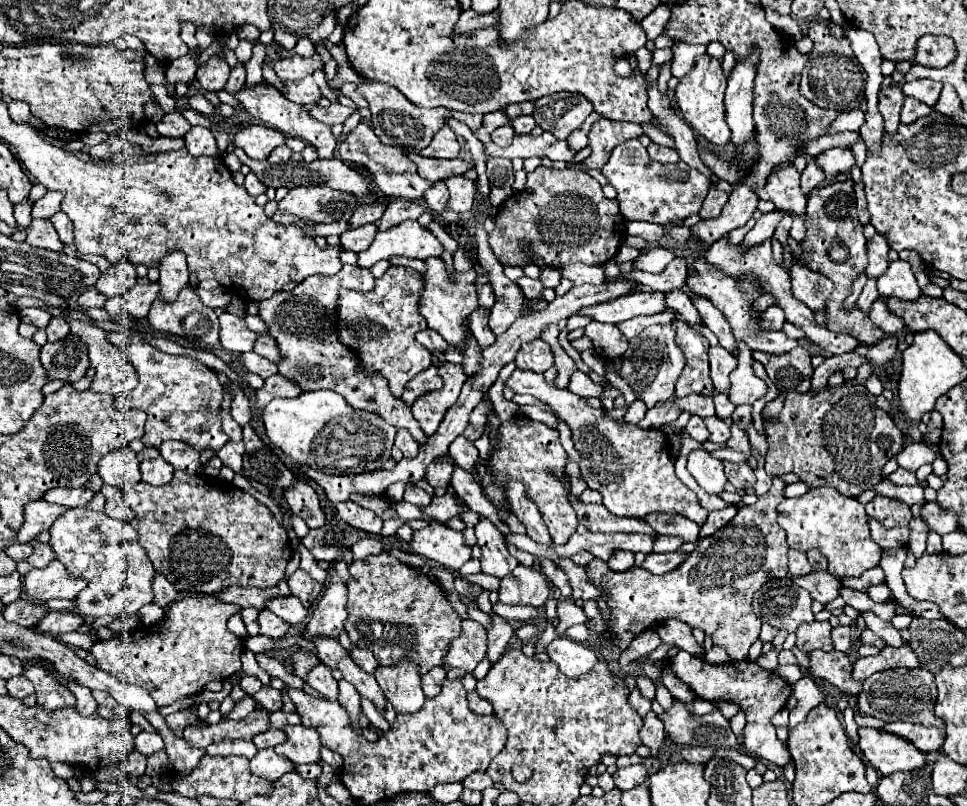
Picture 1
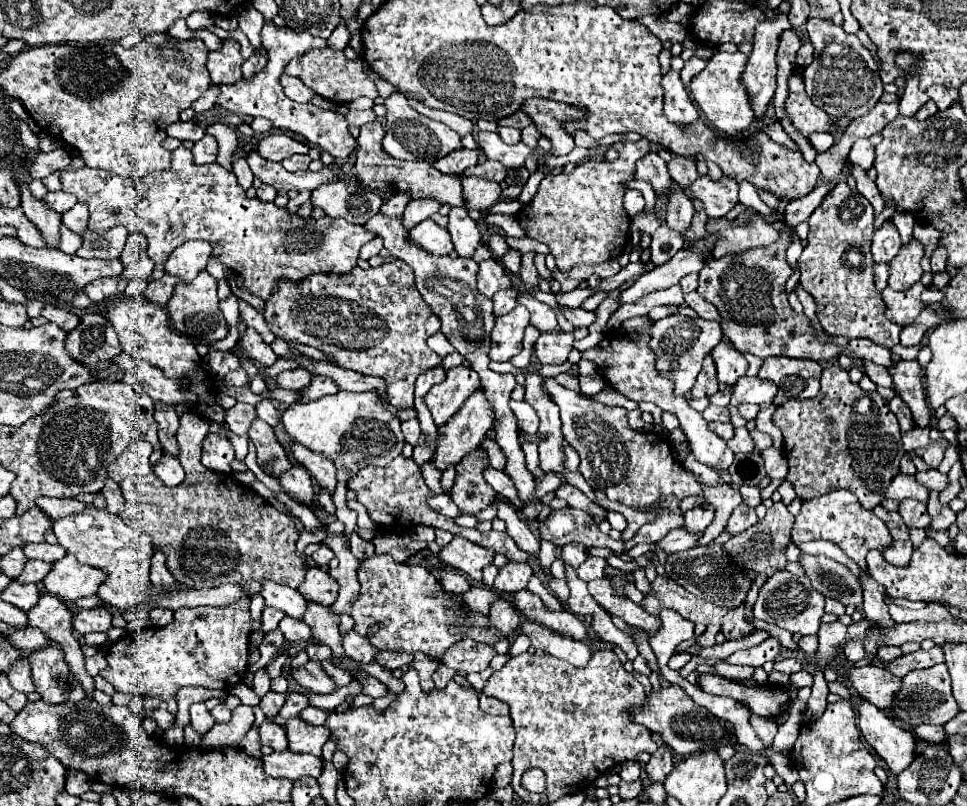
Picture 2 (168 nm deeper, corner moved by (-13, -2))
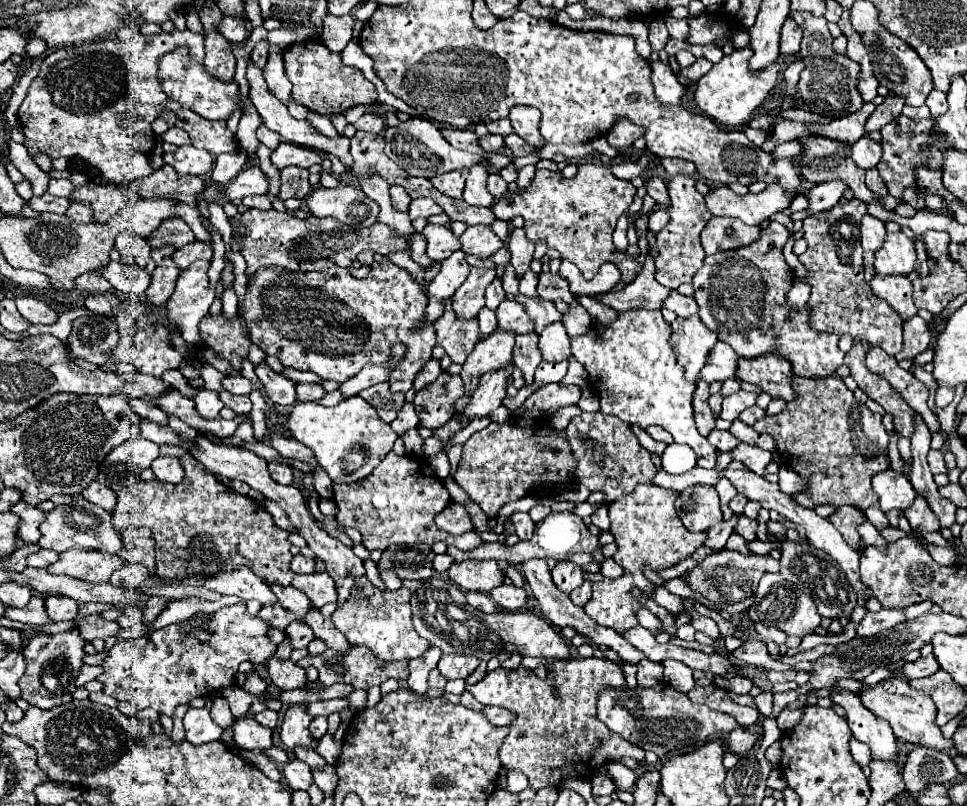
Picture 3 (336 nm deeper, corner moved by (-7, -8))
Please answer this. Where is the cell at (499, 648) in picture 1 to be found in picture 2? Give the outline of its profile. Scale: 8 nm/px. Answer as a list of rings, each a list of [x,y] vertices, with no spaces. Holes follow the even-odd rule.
[[[497,598],[491,608],[489,608],[489,618],[493,622],[493,626],[503,632],[505,636],[513,634],[513,630],[519,626],[519,612],[517,608],[511,604],[511,600],[507,598]]]

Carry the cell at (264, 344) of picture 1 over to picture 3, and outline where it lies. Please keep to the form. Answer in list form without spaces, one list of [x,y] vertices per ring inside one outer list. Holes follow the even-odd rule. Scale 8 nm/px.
[[[383,382],[379,386],[369,386],[367,390],[363,390],[363,398],[367,402],[371,402],[371,406],[377,408],[379,416],[385,422],[391,422],[397,418],[397,412],[403,408],[405,404],[405,394],[391,394],[389,392],[389,384]]]

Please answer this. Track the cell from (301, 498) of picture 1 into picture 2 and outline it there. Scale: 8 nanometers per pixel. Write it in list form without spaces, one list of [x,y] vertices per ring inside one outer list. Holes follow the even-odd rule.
[[[293,466],[289,472],[283,472],[279,476],[281,486],[293,494],[297,500],[305,502],[305,504],[315,504],[315,488],[313,488],[313,480],[309,476],[309,472],[305,472],[305,468],[301,466]]]

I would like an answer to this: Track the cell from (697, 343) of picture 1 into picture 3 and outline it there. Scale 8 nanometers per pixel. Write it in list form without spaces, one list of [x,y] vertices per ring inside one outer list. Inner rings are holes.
[[[699,378],[695,394],[693,394],[693,418],[697,422],[699,434],[703,434],[703,436],[707,436],[711,432],[711,428],[715,428],[715,416],[711,414],[707,398],[709,398],[709,384]]]

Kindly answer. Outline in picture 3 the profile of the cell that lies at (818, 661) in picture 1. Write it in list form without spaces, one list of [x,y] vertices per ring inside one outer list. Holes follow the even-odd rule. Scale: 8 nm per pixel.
[[[893,676],[893,678],[887,678],[887,680],[875,684],[875,686],[867,686],[863,692],[859,692],[859,698],[861,698],[863,706],[869,708],[877,718],[887,720],[891,724],[897,738],[901,738],[905,742],[929,746],[935,750],[949,750],[951,748],[951,740],[945,740],[941,736],[941,730],[935,726],[935,714],[937,714],[935,704],[921,690],[913,690],[905,678],[901,680],[901,678]]]

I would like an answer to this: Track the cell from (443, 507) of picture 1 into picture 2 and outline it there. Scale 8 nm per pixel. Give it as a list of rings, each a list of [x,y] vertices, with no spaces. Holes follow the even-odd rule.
[[[479,448],[477,452],[471,452],[471,456],[465,456],[461,464],[455,466],[455,486],[451,492],[451,500],[459,506],[463,514],[477,514],[497,498],[497,492],[485,482],[483,472],[489,466],[487,452]]]

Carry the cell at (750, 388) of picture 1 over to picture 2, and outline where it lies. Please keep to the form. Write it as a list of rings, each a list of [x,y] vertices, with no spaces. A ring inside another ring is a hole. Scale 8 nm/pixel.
[[[741,376],[735,384],[735,392],[731,394],[731,406],[741,406],[745,402],[753,404],[771,404],[777,394],[777,386],[769,380],[761,380],[757,376]]]

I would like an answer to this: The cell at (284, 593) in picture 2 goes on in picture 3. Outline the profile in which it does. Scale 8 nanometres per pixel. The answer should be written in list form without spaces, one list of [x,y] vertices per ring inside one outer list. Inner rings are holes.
[[[245,566],[231,572],[231,574],[219,574],[215,578],[187,578],[189,584],[193,586],[205,586],[209,590],[217,590],[225,596],[235,594],[241,600],[259,600],[261,604],[277,604],[277,596],[273,594],[271,586],[267,582],[263,582],[261,578],[257,578],[251,570],[247,570]]]

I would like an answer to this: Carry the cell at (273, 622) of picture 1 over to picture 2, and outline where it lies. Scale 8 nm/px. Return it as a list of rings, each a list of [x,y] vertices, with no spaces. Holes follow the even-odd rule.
[[[285,616],[281,622],[279,622],[279,630],[283,632],[285,640],[289,644],[297,642],[297,640],[309,640],[311,638],[311,628],[303,622],[303,620],[297,620],[297,618],[289,618]]]

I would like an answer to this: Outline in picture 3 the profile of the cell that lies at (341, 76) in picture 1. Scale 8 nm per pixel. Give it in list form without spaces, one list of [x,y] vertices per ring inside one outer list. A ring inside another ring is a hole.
[[[305,40],[305,42],[293,44],[285,50],[283,60],[285,60],[285,74],[293,84],[293,100],[317,114],[325,114],[325,116],[343,114],[353,106],[373,104],[377,100],[375,86],[363,76],[363,72],[351,66],[345,66],[339,54],[333,54],[321,42]]]

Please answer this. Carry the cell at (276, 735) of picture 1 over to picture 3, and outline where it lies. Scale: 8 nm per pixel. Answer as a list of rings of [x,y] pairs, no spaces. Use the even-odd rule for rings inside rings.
[[[243,716],[237,718],[233,724],[233,738],[235,744],[245,748],[245,750],[265,750],[273,746],[273,730],[263,728],[259,722],[255,722],[253,716]]]

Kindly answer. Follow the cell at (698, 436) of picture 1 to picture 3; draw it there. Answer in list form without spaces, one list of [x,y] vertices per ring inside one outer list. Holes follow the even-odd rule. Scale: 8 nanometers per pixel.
[[[711,430],[707,440],[719,450],[719,452],[729,452],[735,448],[735,444],[739,444],[739,440],[731,434],[731,432],[725,432],[725,430]]]

